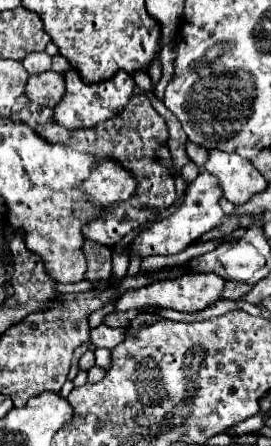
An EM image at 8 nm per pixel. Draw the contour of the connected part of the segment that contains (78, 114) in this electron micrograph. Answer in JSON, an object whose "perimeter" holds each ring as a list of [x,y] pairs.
{"perimeter":[[[74,69],[64,73],[64,79],[66,79],[66,95],[54,107],[54,117],[56,117],[58,125],[62,125],[66,129],[94,127],[94,125],[114,117],[114,113],[124,109],[126,101],[130,101],[130,97],[134,95],[134,87],[136,87],[134,79],[126,71],[118,71],[110,81],[94,83],[94,85],[84,83],[82,77],[78,77],[78,71],[74,71]]]}

